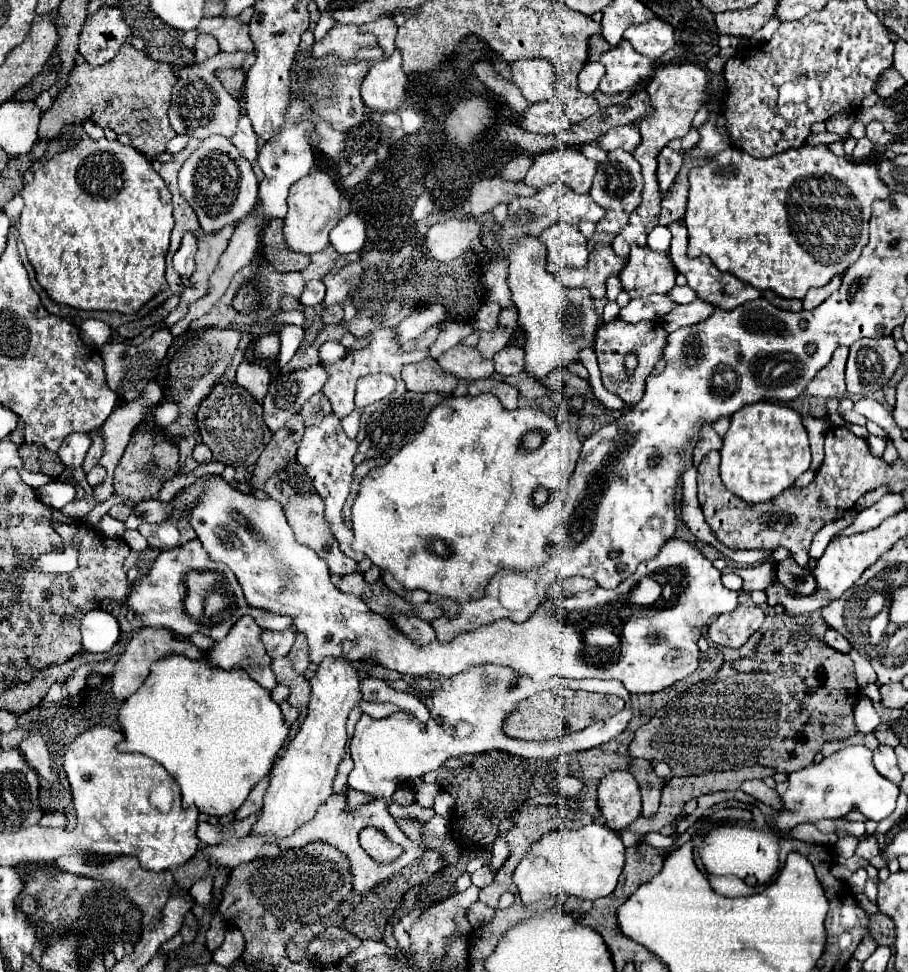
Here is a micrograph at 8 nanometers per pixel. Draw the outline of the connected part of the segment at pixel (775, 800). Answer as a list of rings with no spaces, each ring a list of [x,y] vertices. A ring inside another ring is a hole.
[[[746,780],[742,784],[742,790],[754,798],[758,798],[764,804],[774,806],[776,810],[780,810],[780,796],[776,790],[770,790],[762,780]]]

